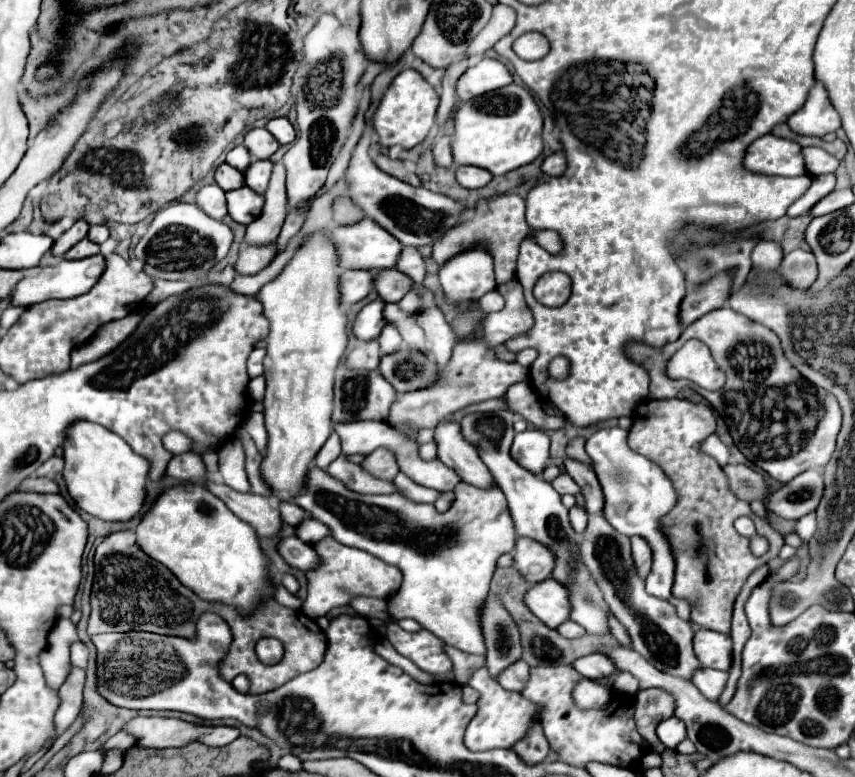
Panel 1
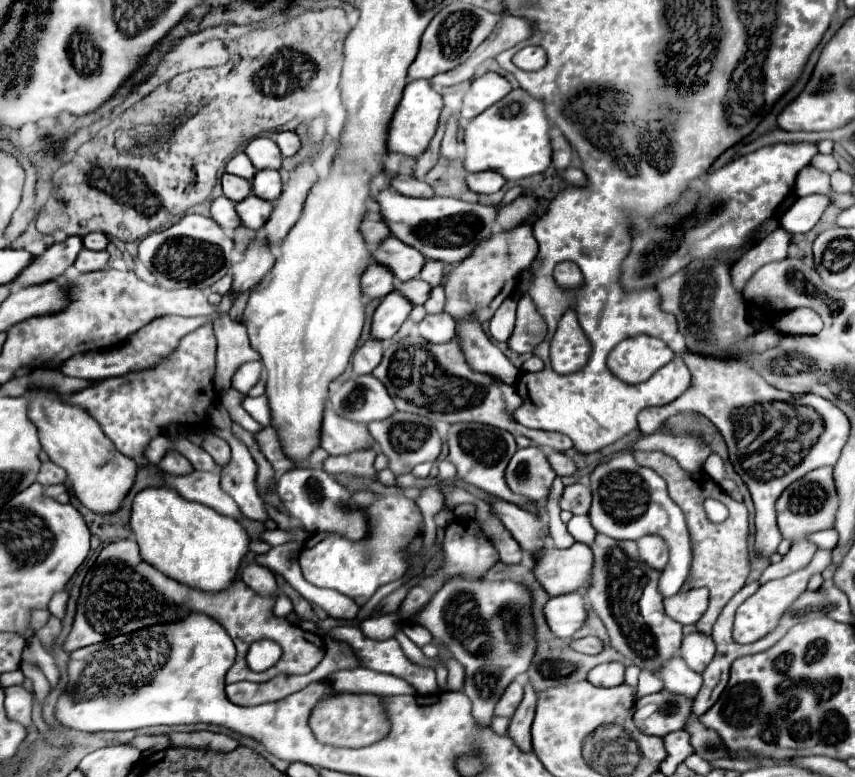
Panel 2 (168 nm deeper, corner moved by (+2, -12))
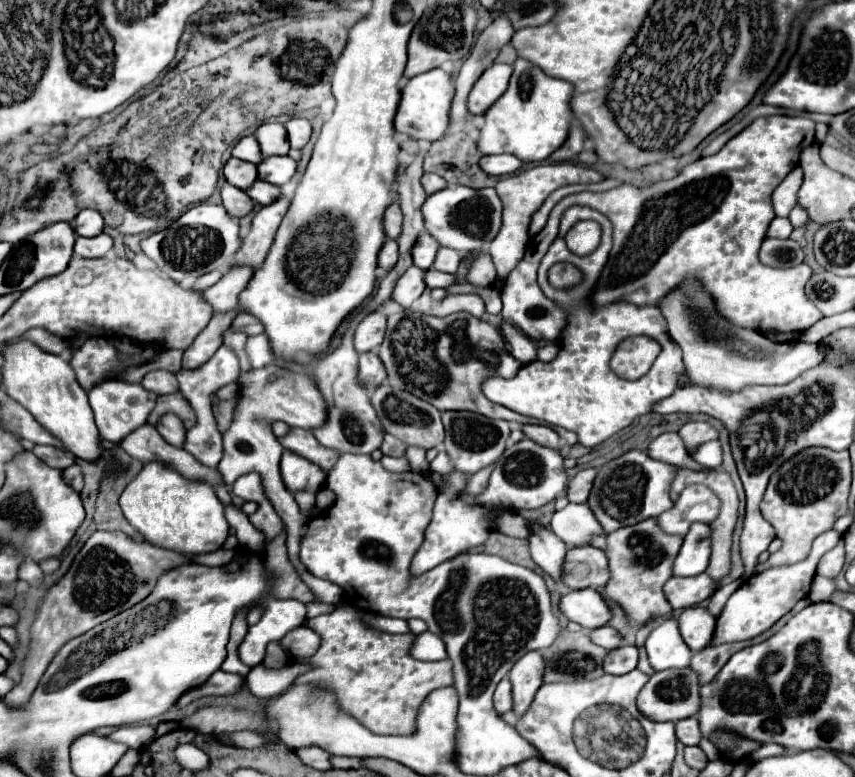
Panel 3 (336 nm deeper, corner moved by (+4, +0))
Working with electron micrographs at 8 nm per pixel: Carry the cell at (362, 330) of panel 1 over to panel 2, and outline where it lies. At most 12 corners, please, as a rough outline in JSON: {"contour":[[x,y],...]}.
{"contour":[[390,292],[372,316],[372,338],[392,338],[414,306]]}

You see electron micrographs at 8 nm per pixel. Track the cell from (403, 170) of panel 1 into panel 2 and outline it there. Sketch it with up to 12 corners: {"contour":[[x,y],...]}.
{"contour":[[396,176],[390,186],[404,196],[432,198],[432,188],[416,178]]}

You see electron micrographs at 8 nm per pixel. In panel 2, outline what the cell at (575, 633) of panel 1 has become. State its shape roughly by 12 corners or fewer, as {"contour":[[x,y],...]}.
{"contour":[[594,636],[568,640],[576,652],[598,654],[602,642]]}

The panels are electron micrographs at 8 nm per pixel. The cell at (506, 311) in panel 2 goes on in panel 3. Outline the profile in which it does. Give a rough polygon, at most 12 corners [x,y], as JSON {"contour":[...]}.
{"contour":[[512,324],[502,334],[512,346],[512,356],[522,364],[536,360],[538,348]]}

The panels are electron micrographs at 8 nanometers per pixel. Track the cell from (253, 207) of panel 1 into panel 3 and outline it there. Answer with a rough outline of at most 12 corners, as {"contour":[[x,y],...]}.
{"contour":[[256,180],[246,190],[256,204],[280,198],[280,186]]}

